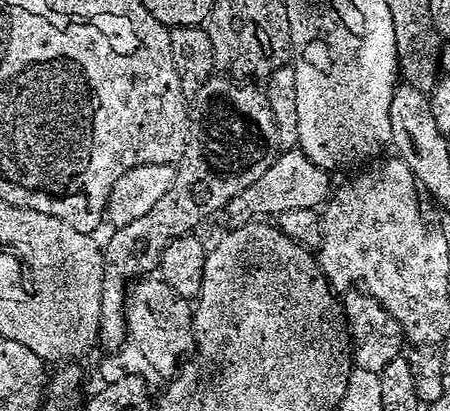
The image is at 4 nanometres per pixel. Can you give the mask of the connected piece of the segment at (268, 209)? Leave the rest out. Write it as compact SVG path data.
M289 148L275 156L268 169L264 171L253 185L232 197L232 201L224 209L231 226L242 226L253 222L257 217L277 217L280 212L289 209L317 208L321 206L331 194L331 176L322 167L315 165L301 148Z

